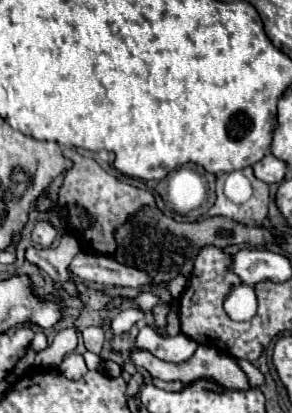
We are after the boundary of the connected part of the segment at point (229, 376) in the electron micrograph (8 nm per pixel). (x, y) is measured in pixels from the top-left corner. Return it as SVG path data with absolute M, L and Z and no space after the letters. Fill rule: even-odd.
M200 345L200 347L196 349L196 353L194 353L188 361L184 361L184 363L160 361L158 357L154 357L152 353L148 353L148 351L144 351L144 349L132 349L128 357L134 361L134 365L146 369L152 377L158 377L158 379L162 379L162 381L182 381L182 383L188 385L188 383L192 383L192 381L196 381L196 379L206 377L206 379L214 379L214 381L226 385L228 389L246 389L246 387L248 387L248 379L246 379L244 371L242 371L230 357L220 355L218 349L214 349L214 347Z

